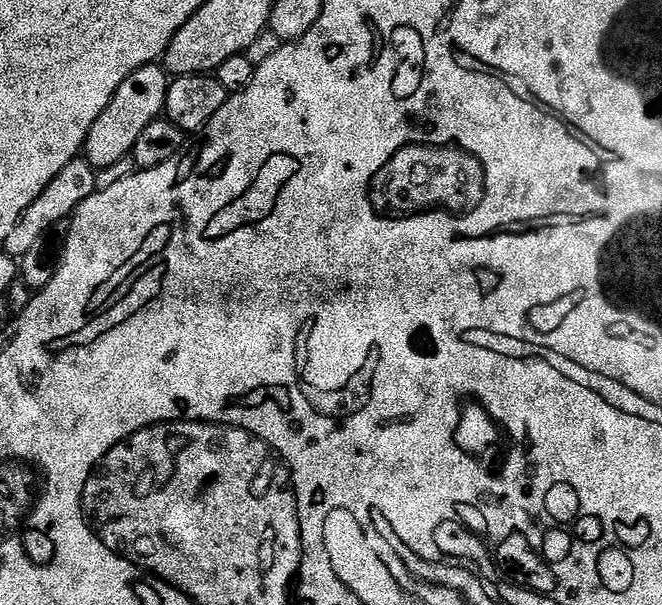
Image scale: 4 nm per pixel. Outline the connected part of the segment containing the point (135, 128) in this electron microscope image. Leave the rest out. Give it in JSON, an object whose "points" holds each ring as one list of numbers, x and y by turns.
{"points":[[159,63,147,64,130,74,130,78,118,86,114,98,110,98,110,106,98,114,98,122,90,126,84,143,83,159,89,160,97,170,112,168,124,159,127,161,142,130,146,130,150,122,161,119,169,83,169,73]]}

